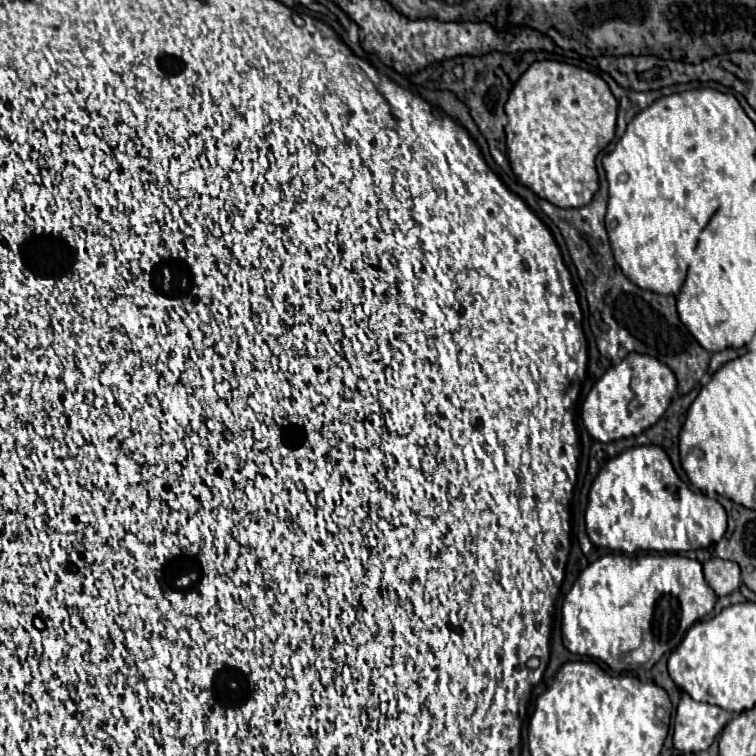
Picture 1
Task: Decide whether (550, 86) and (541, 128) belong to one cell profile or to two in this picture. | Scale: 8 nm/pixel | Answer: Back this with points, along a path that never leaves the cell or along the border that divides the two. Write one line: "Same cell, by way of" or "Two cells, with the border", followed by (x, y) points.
Same cell, by way of (540, 128)

